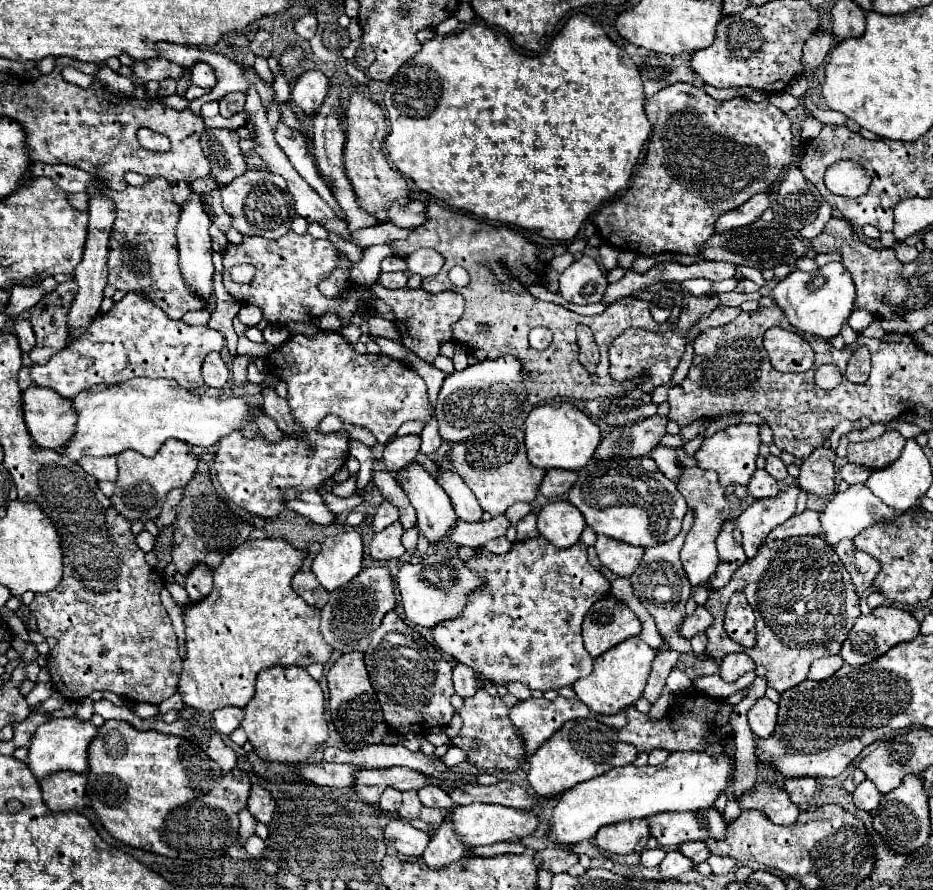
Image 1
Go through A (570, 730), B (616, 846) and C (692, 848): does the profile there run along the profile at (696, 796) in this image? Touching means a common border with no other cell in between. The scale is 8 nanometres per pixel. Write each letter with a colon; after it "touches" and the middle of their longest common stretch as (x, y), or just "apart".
A: touches (595, 777)
B: touches (619, 821)
C: apart

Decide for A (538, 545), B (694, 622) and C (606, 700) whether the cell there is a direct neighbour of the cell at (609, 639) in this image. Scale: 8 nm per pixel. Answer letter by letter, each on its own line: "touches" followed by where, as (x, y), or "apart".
A: touches (582, 624)
B: apart
C: touches (616, 645)

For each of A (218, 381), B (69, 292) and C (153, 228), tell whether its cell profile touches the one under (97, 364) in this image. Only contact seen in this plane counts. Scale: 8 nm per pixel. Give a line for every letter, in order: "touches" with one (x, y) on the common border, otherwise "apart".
A: touches (202, 364)
B: touches (53, 355)
C: touches (155, 304)

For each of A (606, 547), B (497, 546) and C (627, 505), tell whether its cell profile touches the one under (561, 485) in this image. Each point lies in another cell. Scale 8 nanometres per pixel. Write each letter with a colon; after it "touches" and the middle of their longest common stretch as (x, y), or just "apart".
A: apart
B: apart
C: touches (574, 483)

